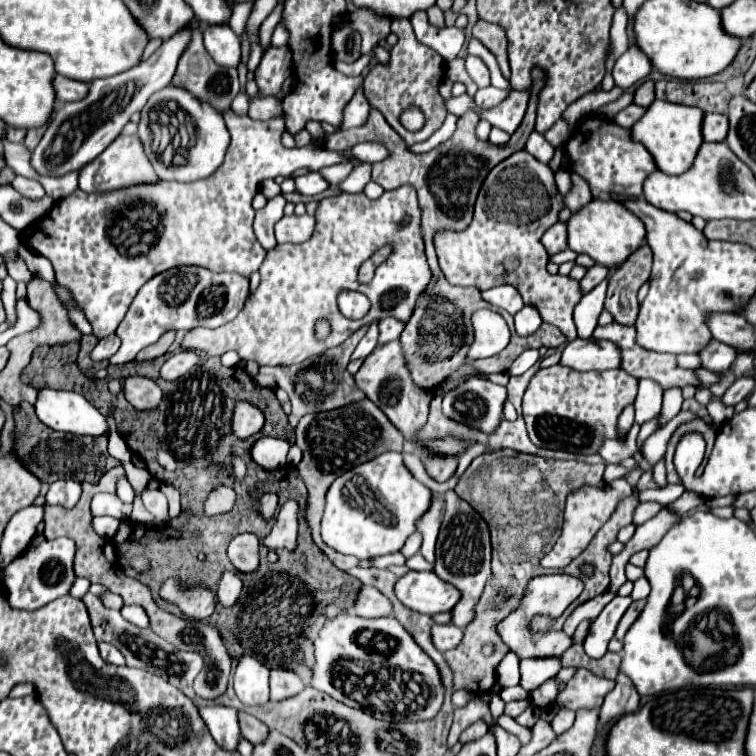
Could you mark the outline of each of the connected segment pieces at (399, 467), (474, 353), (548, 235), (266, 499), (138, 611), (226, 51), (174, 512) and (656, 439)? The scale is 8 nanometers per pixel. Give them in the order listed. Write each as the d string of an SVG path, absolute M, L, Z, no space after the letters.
M384 452L334 480L322 516L322 540L330 548L360 560L400 552L430 504L432 490L410 474L402 462L402 454Z
M494 310L474 312L472 324L474 324L474 341L468 352L467 361L450 378L460 378L464 374L476 372L471 361L494 356L510 342L510 330L506 326L506 320Z
M556 222L552 228L548 228L542 236L542 244L546 248L546 252L552 256L560 250L568 248L568 232L566 232L566 224L564 222Z
M268 492L266 496L262 496L262 498L258 500L258 512L260 512L260 516L262 516L264 520L270 520L270 518L274 516L276 508L278 508L278 496L276 496L274 492Z
M124 606L124 608L122 608L122 616L124 616L128 622L132 622L132 624L136 624L136 626L140 626L140 628L148 628L148 626L150 626L148 614L144 612L142 606Z
M228 24L206 26L204 46L216 64L238 68L240 64L240 38Z
M162 484L162 488L160 488L164 494L166 494L166 498L168 498L168 504L170 504L170 518L176 518L178 514L180 514L180 492L174 488L174 486L168 486L168 484Z
M680 412L680 414L674 416L668 424L664 424L660 430L656 430L650 438L646 438L646 442L642 444L642 452L640 452L642 458L644 458L650 466L656 466L656 464L660 462L660 458L664 456L666 444L668 444L668 440L670 440L672 432L676 430L676 426L682 424L682 422L686 422L686 420L692 420L692 416L694 416L694 412Z

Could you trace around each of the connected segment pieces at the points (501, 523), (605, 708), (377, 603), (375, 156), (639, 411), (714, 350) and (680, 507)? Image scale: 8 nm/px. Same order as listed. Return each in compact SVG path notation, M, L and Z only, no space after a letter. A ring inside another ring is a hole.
M496 450L474 458L468 470L460 476L454 492L484 516L492 532L492 580L488 582L480 604L476 604L476 620L472 620L468 630L464 630L464 640L456 650L444 654L454 670L454 688L482 694L494 686L496 666L506 652L504 642L494 632L494 624L510 614L518 604L528 578L544 574L540 558L560 536L568 488L578 488L580 484L602 486L602 470L602 464L592 466L574 460L530 456L516 450ZM484 644L492 644L494 652L490 656L484 656Z
M618 674L616 688L606 696L606 700L600 708L600 728L608 726L616 718L622 718L624 714L634 712L634 708L638 708L638 704L640 704L640 696L638 696L634 684L624 674Z
M364 586L356 600L356 614L362 618L382 618L392 614L392 602L376 588Z
M366 142L366 144L358 144L356 148L352 148L350 154L362 162L372 164L372 162L386 158L386 148L382 144L376 144L376 142Z
M642 378L638 382L638 394L634 400L636 408L636 422L642 424L650 418L654 418L662 408L662 388L654 380Z
M712 338L696 356L700 358L704 370L714 372L714 374L724 374L732 366L732 362L736 360L738 350L734 346L722 344Z
M684 492L676 502L672 502L670 504L670 508L674 510L674 512L680 512L680 514L688 514L692 508L696 508L696 506L700 506L704 500L702 500L702 496L696 496L694 492Z

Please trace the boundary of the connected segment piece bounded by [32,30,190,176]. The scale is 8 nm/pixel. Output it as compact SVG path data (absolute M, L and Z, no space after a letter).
M188 30L174 34L148 60L140 62L136 68L130 68L120 76L92 82L90 92L84 100L64 102L56 110L54 120L50 122L46 134L36 146L36 154L32 152L32 166L46 176L62 176L66 172L90 164L120 134L120 130L128 124L130 116L134 112L140 112L152 94L170 84L176 72L178 58L188 46L188 36Z

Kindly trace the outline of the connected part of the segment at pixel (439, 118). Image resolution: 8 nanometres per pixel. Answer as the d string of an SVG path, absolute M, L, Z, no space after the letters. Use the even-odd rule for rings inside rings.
M392 18L392 32L398 36L398 42L390 50L390 60L388 64L378 62L376 66L372 66L372 70L364 78L364 92L370 104L376 106L384 114L386 122L404 138L404 142L408 146L414 146L418 142L428 140L442 126L448 114L444 98L438 92L438 86L442 84L446 76L446 62L436 50L416 40L414 30L406 18ZM408 108L420 108L426 118L424 126L418 132L406 130L400 122L402 112Z

